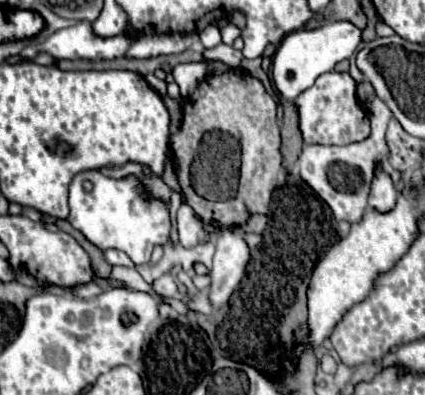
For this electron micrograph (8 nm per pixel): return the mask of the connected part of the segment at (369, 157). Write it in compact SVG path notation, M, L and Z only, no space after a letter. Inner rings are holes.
M374 99L370 107L370 137L350 145L306 145L300 155L300 177L306 181L332 209L336 221L358 223L364 217L366 201L370 193L370 185L378 165L384 165L388 159L388 145L386 145L386 127L392 117L392 111L380 101Z

